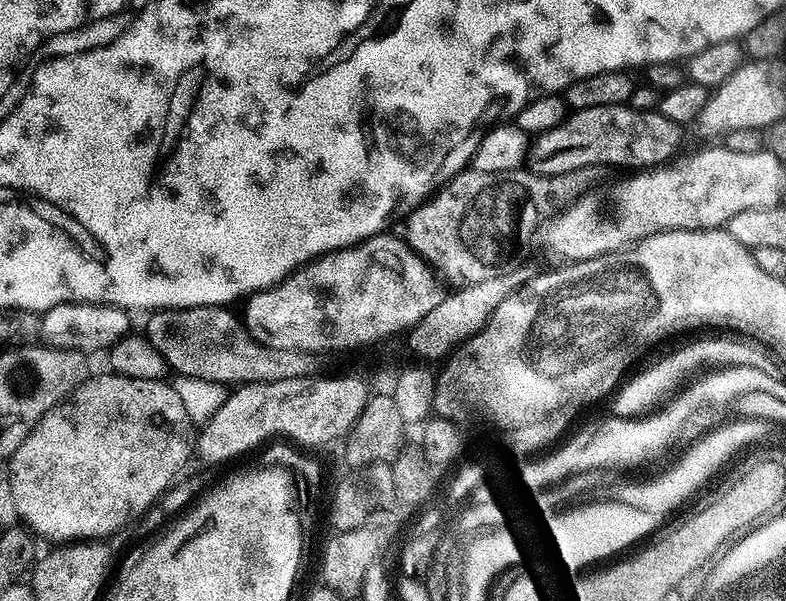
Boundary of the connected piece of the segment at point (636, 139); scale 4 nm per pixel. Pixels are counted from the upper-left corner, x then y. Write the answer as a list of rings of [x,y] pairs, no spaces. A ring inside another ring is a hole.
[[[628,104],[582,108],[565,115],[564,121],[554,126],[554,130],[539,133],[529,143],[526,168],[527,171],[537,172],[539,176],[549,176],[578,168],[595,168],[605,166],[604,164],[613,164],[616,168],[632,168],[628,170],[652,170],[663,165],[667,161],[664,159],[672,152],[671,142],[664,137],[668,131],[669,125],[656,110],[640,112]]]

